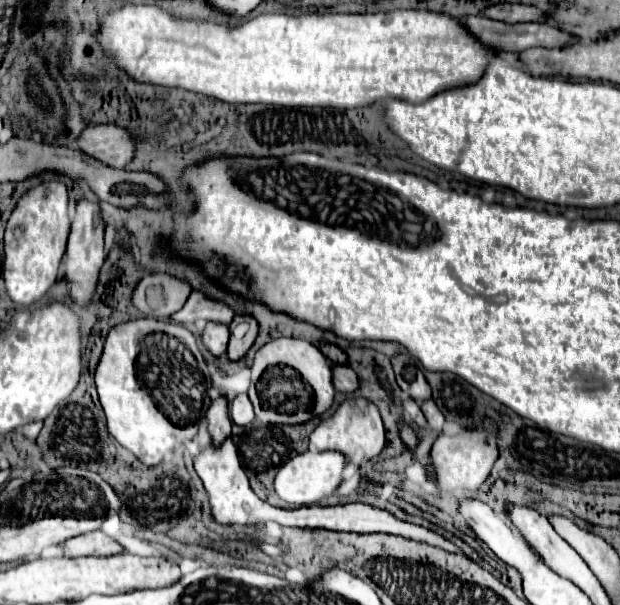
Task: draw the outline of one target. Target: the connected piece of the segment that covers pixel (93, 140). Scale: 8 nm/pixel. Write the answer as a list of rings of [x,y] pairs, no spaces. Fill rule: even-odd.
[[[95,124],[79,136],[81,150],[113,168],[127,168],[135,158],[133,134],[117,124]]]

